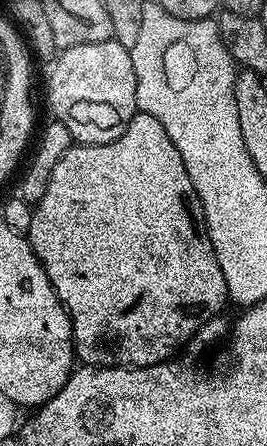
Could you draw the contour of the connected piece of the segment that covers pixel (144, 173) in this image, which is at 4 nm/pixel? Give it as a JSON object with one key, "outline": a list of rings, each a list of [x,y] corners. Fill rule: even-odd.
{"outline":[[[136,112],[135,118],[129,123],[129,127],[125,127],[123,134],[109,143],[72,144],[65,151],[65,155],[57,159],[57,167],[53,167],[53,175],[49,175],[49,187],[45,187],[45,195],[41,195],[39,204],[34,206],[31,226],[25,236],[31,242],[32,251],[43,264],[45,275],[49,275],[61,303],[71,317],[71,338],[75,341],[75,356],[87,367],[146,369],[148,365],[170,362],[174,358],[171,356],[190,337],[194,338],[199,328],[224,312],[223,304],[228,304],[229,301],[225,275],[221,275],[221,263],[217,263],[217,255],[209,239],[201,199],[197,199],[197,191],[193,191],[193,179],[189,179],[189,171],[185,171],[185,159],[181,159],[181,151],[173,147],[173,139],[169,139],[165,127],[161,127],[161,123],[157,123],[157,119],[153,119],[153,115],[148,113]]]}

